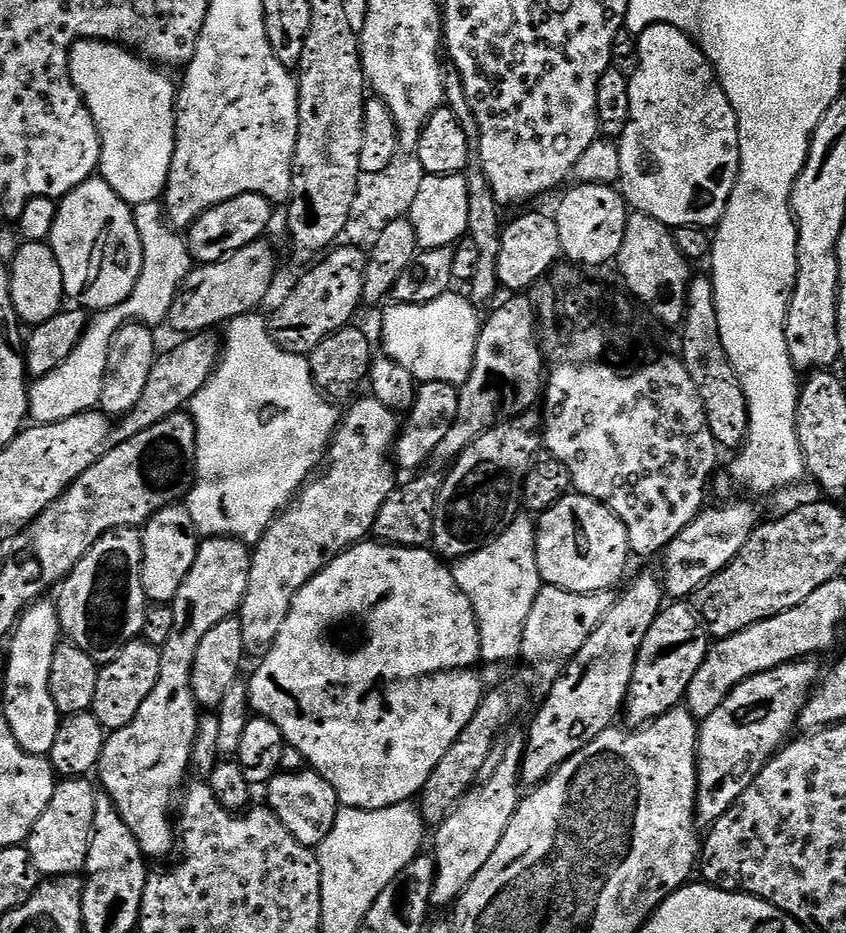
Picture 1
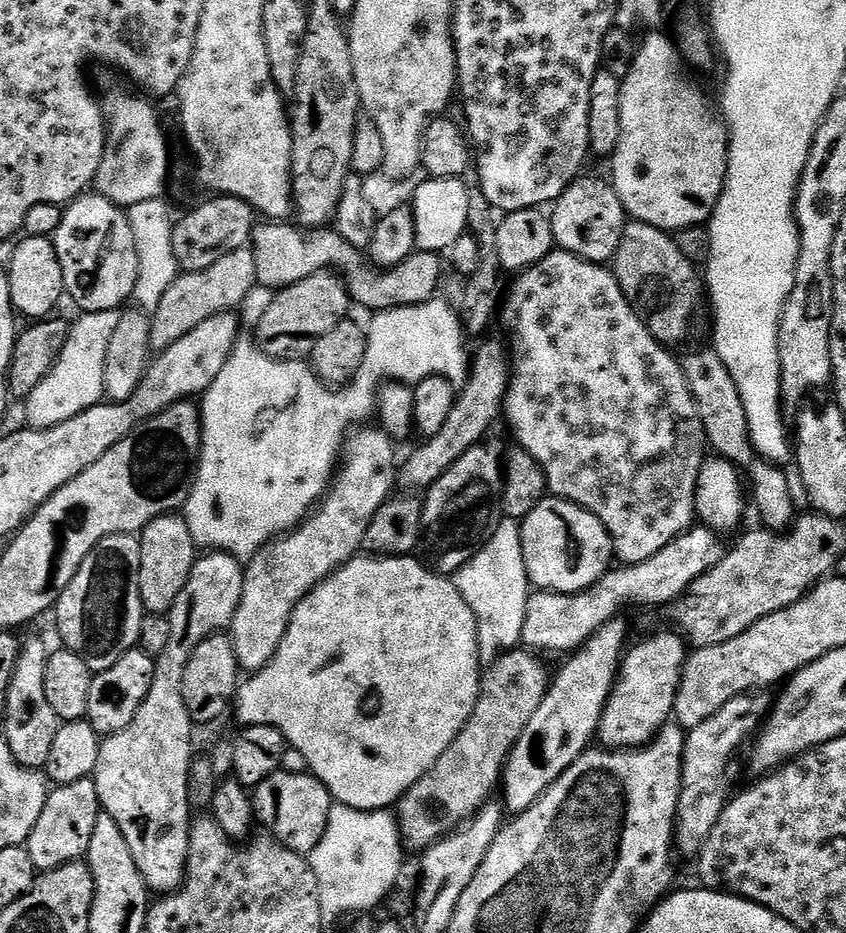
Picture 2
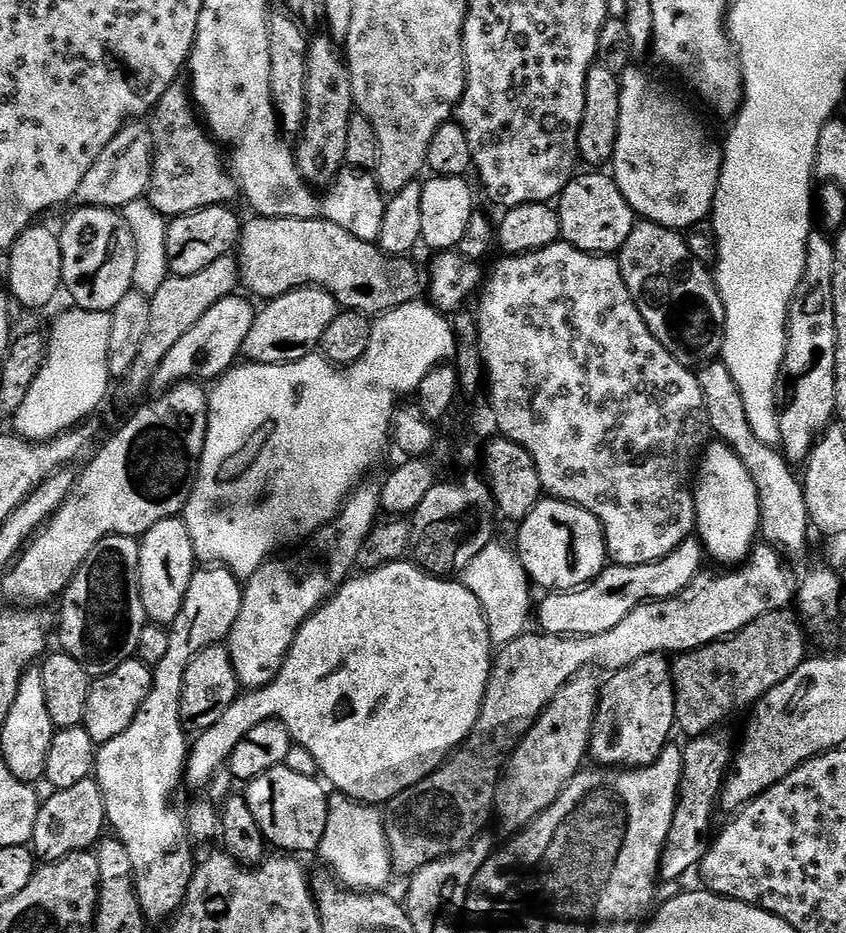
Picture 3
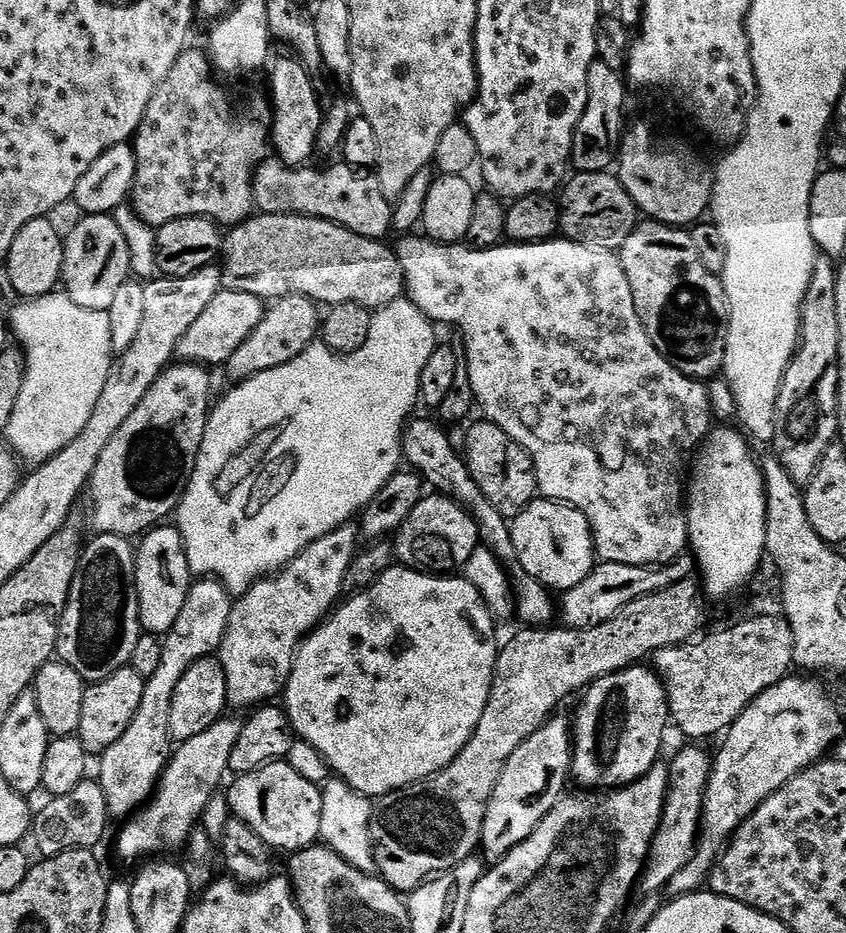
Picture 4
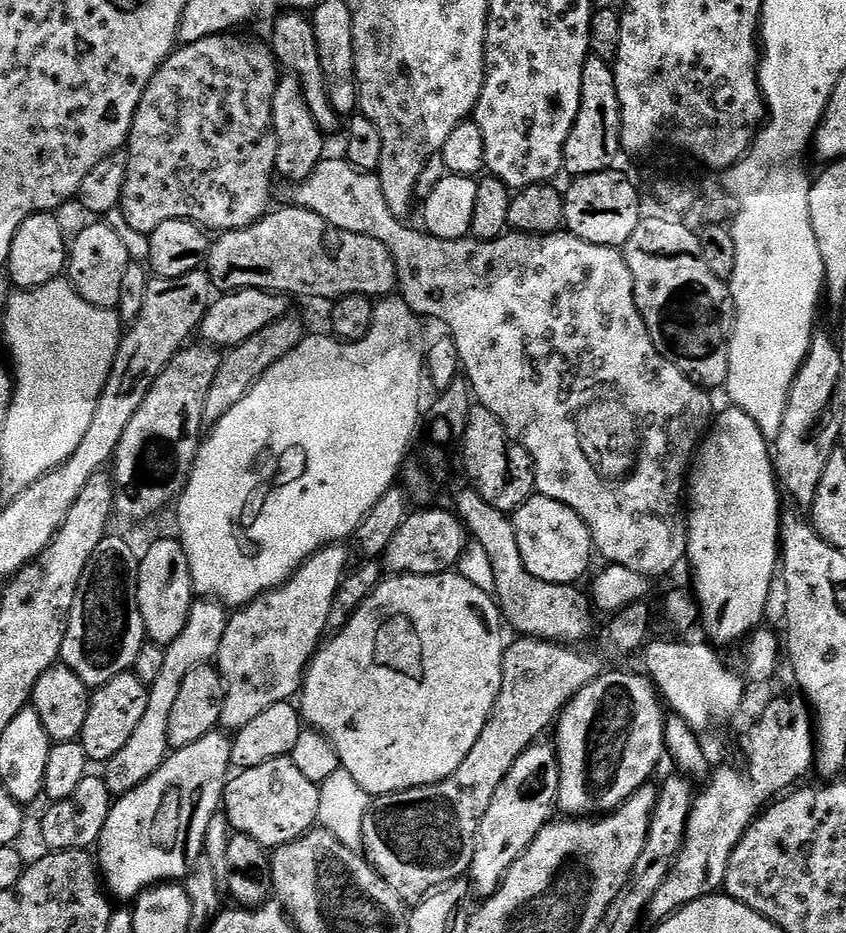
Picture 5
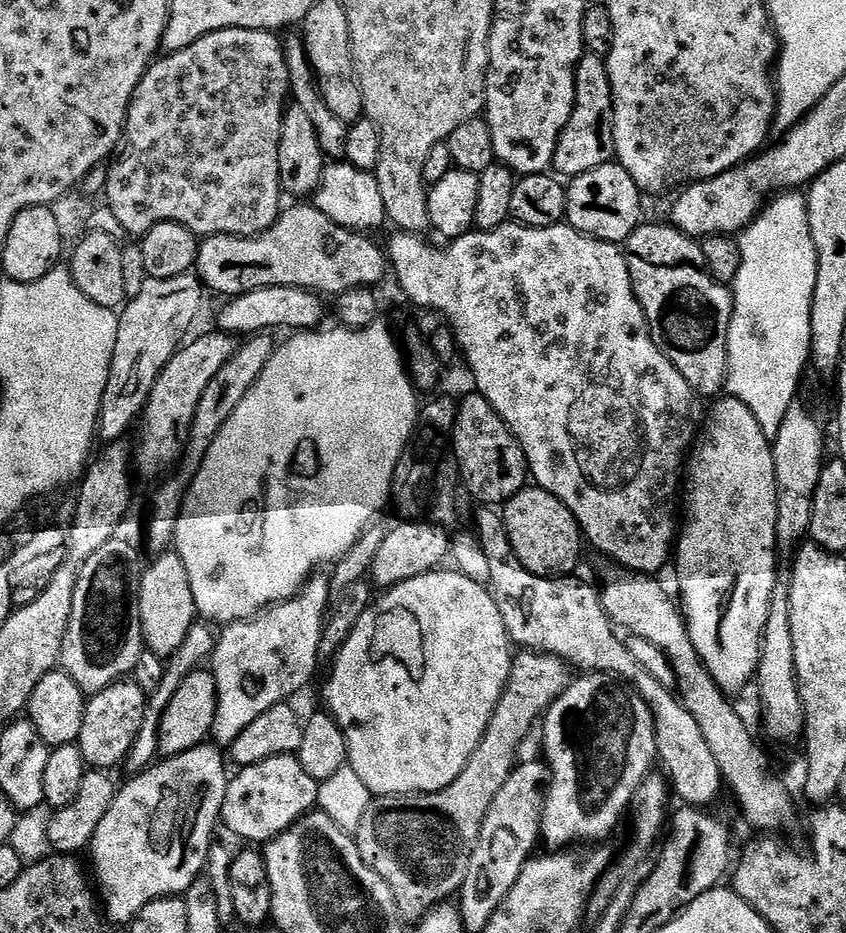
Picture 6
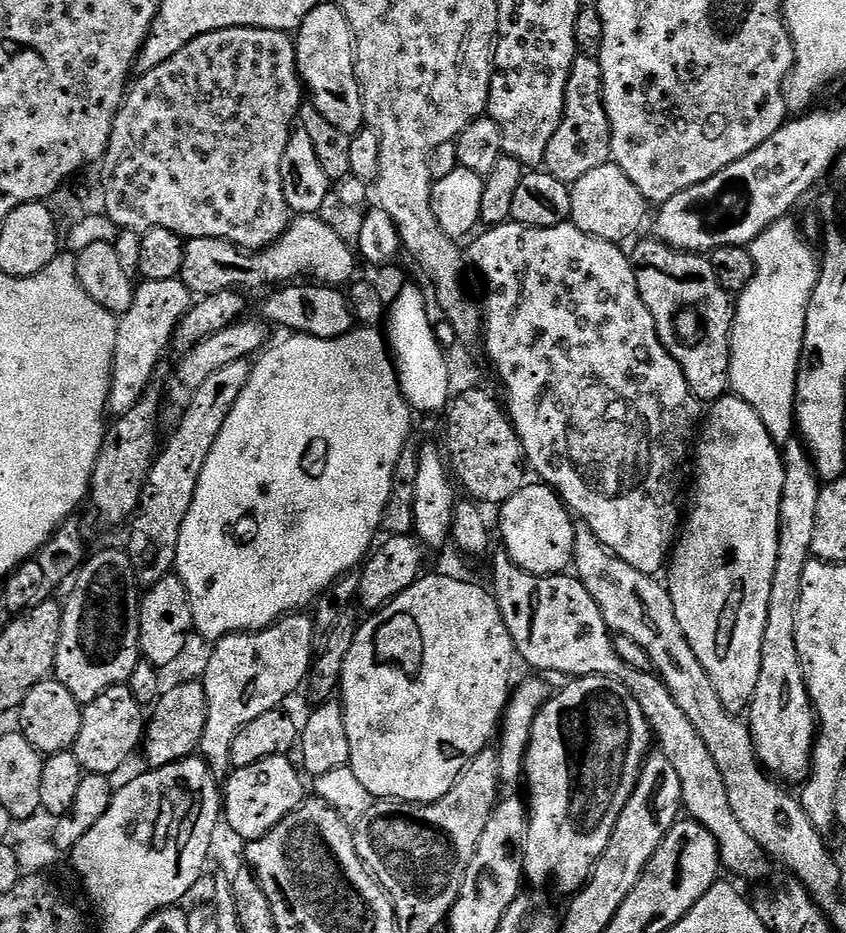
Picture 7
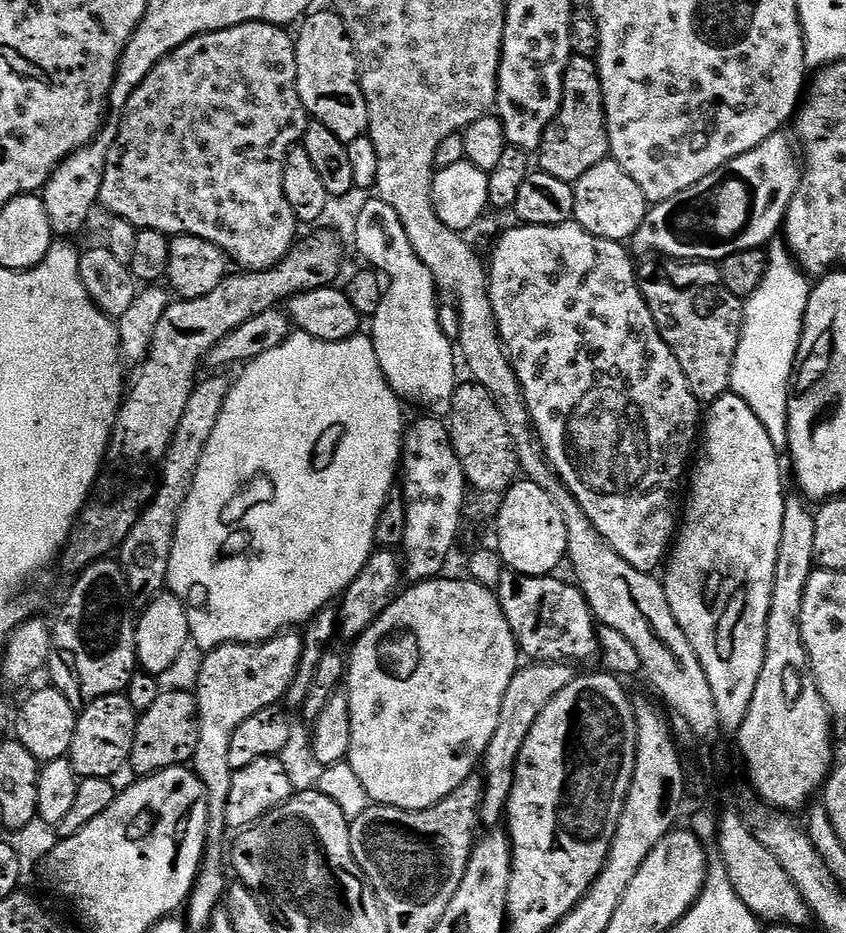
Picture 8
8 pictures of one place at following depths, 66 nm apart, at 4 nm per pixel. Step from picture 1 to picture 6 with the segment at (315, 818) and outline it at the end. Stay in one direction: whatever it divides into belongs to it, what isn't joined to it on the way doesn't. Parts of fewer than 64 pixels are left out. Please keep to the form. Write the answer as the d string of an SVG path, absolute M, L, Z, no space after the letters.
M295 755L266 758L266 762L239 769L229 779L220 820L234 835L248 840L244 842L263 846L317 807L319 789L318 781L302 770Z

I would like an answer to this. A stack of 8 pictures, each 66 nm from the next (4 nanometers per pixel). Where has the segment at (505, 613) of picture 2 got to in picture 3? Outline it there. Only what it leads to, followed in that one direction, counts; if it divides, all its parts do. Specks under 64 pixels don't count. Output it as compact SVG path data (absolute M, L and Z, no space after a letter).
M499 542L488 544L462 574L462 583L482 606L490 638L496 646L509 644L514 638L524 635L529 627L528 615L534 612L534 600L532 604L532 594L528 590L528 571L522 566L519 555L509 545L508 548Z

